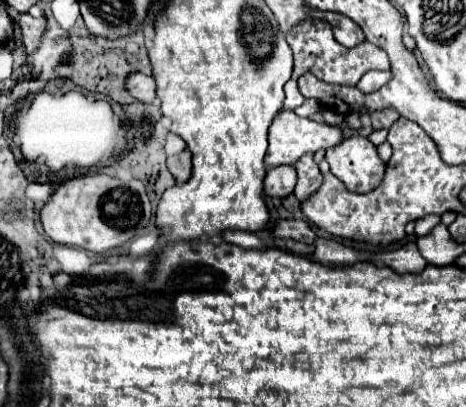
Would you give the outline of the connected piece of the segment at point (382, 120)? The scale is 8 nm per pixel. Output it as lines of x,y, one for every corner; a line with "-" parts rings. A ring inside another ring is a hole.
383,110
383,112
375,112
375,114
371,112
367,116
369,116
369,120
371,120
371,124
373,124
375,130
391,128
391,124
399,118
399,114
395,114
395,110

